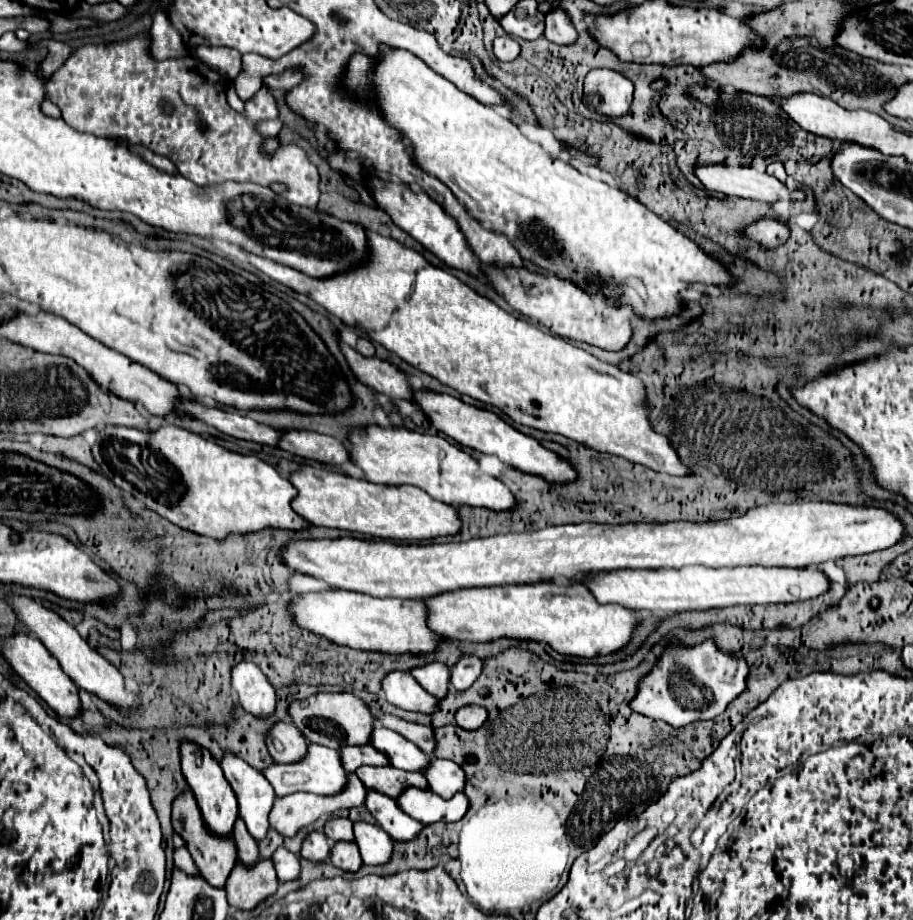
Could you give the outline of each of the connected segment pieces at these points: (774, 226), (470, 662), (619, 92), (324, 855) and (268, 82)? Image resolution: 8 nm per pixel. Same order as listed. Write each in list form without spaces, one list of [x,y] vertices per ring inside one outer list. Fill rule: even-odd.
[[[762,219],[762,221],[746,227],[744,235],[748,239],[754,239],[754,241],[774,249],[788,239],[788,227],[778,223],[778,221],[772,221],[772,219]]]
[[[462,657],[458,665],[452,669],[452,687],[458,691],[466,691],[472,683],[482,675],[482,661],[478,657]]]
[[[594,69],[584,79],[584,101],[606,117],[626,115],[632,103],[632,81],[612,69]]]
[[[310,833],[302,845],[302,851],[300,855],[308,861],[314,861],[314,863],[326,863],[328,857],[330,857],[330,845],[328,845],[328,839],[324,833]]]
[[[286,71],[286,75],[268,75],[266,79],[262,79],[262,83],[270,89],[288,91],[290,87],[294,87],[294,83],[298,83],[298,79],[302,79],[300,71]]]

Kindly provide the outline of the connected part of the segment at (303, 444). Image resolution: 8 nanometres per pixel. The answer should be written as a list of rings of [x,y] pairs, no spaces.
[[[286,431],[282,433],[278,447],[292,455],[326,465],[342,465],[350,461],[348,449],[338,439],[312,431]]]

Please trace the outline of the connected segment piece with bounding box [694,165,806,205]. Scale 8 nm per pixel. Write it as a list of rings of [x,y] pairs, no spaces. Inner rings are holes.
[[[704,165],[694,169],[696,177],[710,191],[724,195],[736,195],[744,199],[756,199],[762,203],[778,201],[804,201],[804,191],[790,191],[784,183],[768,173],[760,173],[754,167],[740,165]]]

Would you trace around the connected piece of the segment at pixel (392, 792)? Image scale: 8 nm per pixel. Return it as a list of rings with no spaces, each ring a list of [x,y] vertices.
[[[360,767],[356,775],[366,785],[366,789],[384,793],[392,799],[398,799],[406,787],[428,789],[428,781],[424,775],[398,771],[396,767]]]

